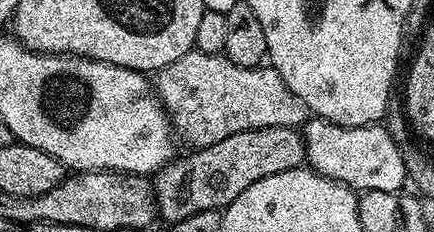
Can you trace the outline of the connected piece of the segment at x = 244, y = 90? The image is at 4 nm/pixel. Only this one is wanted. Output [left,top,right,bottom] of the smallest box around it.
[154,51,310,148]

